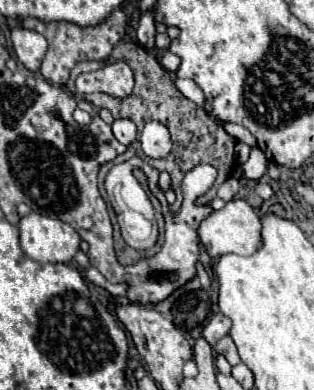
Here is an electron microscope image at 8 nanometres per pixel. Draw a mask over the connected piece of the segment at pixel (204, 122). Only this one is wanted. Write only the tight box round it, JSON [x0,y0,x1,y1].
[79,41,235,199]

